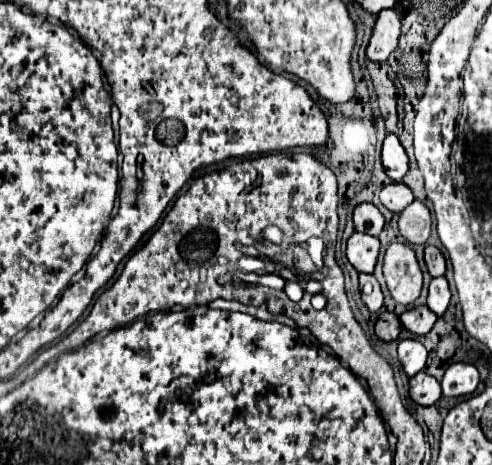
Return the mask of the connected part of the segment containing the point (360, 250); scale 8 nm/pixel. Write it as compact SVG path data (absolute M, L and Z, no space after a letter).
M354 233L348 239L346 257L358 273L372 273L376 259L378 259L378 251L380 251L380 241L376 237L370 237L364 233Z

